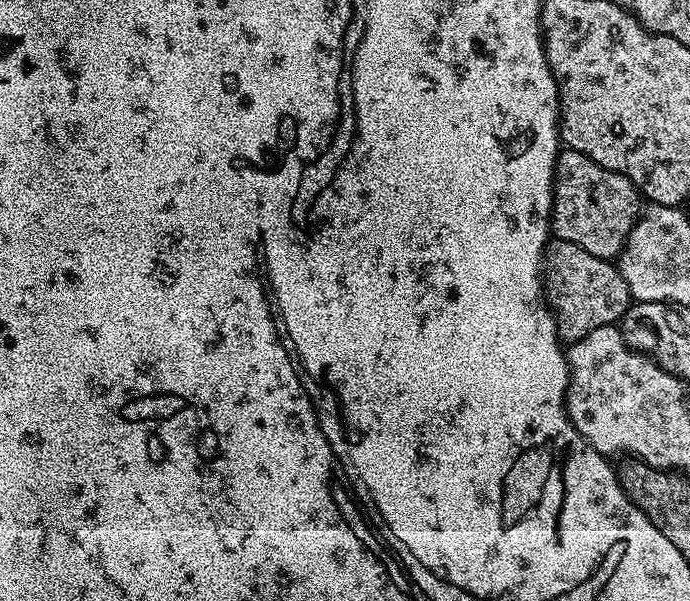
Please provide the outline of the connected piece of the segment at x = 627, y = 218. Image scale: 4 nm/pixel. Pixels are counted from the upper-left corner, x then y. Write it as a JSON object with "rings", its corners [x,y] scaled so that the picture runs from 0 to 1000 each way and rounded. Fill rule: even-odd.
{"rings":[[[817,246],[813,251],[806,266],[806,295],[800,304],[797,386],[804,398],[832,403],[832,409],[843,409],[843,416],[851,416],[867,429],[891,434],[910,401],[913,383],[929,358],[930,321],[913,303],[913,296],[867,276],[867,270],[849,263],[849,256],[838,256],[838,250],[830,246]]]}

